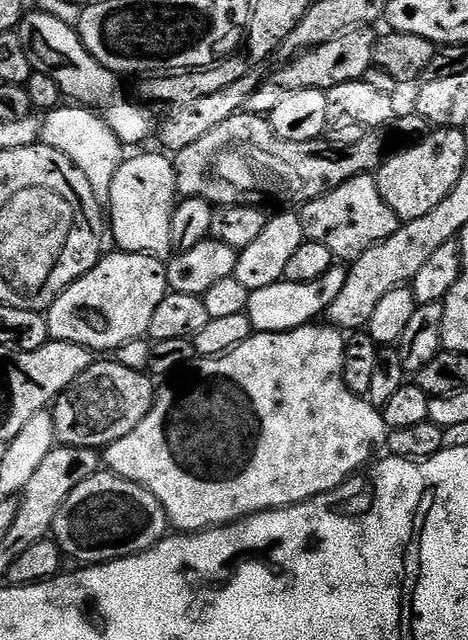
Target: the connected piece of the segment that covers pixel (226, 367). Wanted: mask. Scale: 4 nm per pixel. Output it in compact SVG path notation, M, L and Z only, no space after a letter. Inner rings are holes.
M320 325L299 327L293 331L257 331L246 341L242 341L242 345L230 349L224 355L215 355L213 359L191 359L187 365L173 371L163 380L164 387L155 388L150 413L142 417L138 429L134 429L134 433L126 433L126 437L103 448L103 466L113 475L121 475L123 479L150 489L150 493L158 497L162 509L167 513L169 524L180 533L207 531L210 527L227 527L230 523L239 523L247 515L293 507L314 498L315 495L340 487L347 479L373 462L372 454L387 444L389 430L381 408L369 403L365 396L355 395L350 393L350 389L346 389L346 381L342 377L345 336L335 327L316 326Z

